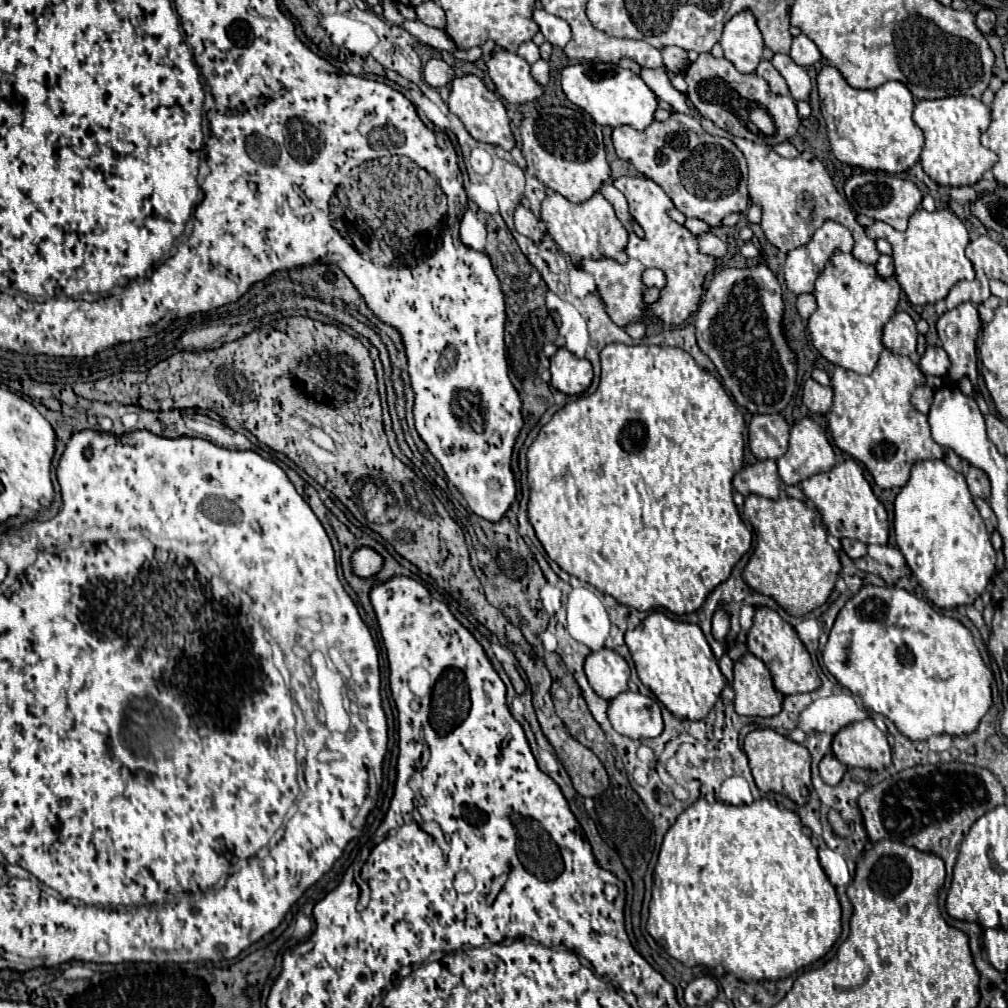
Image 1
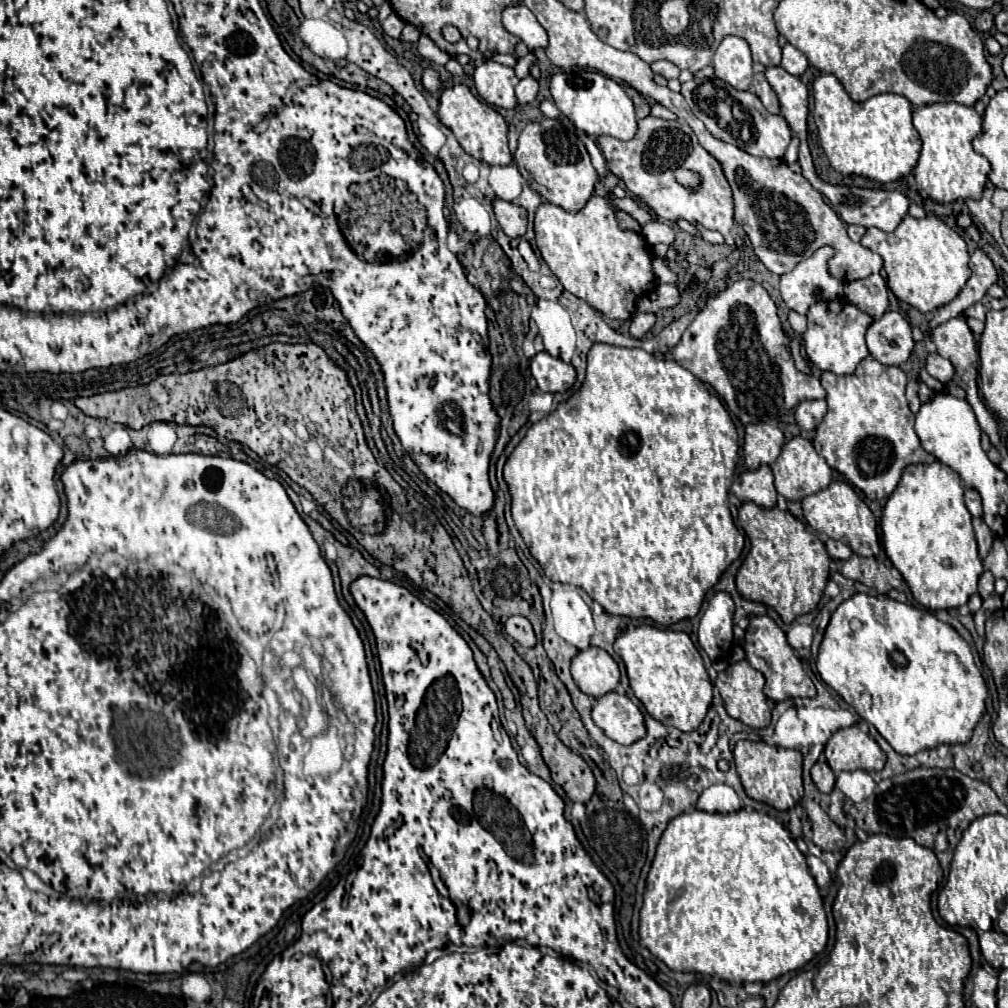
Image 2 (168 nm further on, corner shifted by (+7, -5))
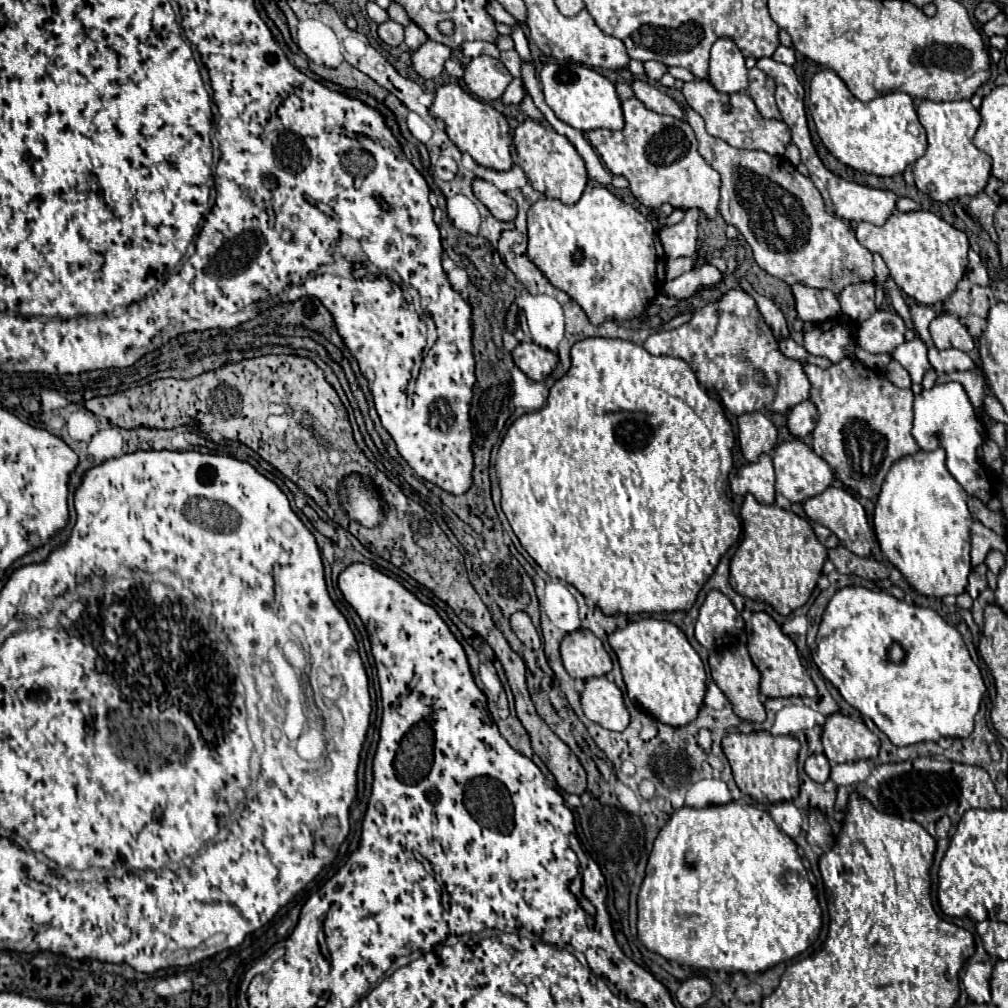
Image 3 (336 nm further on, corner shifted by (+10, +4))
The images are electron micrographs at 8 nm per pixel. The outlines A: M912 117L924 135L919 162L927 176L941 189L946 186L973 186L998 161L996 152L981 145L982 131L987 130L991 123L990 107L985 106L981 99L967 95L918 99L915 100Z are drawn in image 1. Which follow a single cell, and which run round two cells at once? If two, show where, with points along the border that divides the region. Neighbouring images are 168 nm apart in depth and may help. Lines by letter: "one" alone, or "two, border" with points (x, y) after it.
A: one

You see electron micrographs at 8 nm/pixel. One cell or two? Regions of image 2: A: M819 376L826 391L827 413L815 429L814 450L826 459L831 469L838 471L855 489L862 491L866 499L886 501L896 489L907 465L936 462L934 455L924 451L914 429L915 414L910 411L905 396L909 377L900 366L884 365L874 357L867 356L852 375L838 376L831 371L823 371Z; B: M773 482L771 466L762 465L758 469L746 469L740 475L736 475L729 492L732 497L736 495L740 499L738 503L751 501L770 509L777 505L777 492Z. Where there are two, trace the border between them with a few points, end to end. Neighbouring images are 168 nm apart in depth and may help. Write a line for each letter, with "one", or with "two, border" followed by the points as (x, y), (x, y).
A: one
B: one

